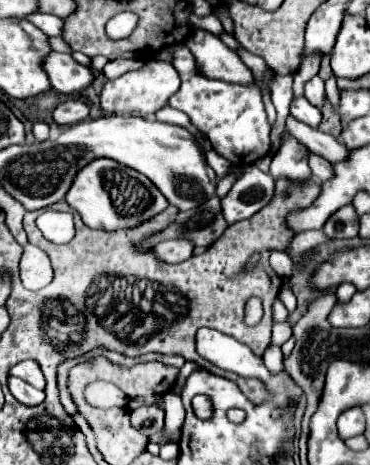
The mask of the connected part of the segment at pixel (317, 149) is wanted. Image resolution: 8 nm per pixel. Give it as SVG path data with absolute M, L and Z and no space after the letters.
M287 118L287 130L305 146L309 146L309 150L313 154L323 156L325 160L333 162L345 162L345 158L349 156L349 150L345 146L341 146L341 142L317 128L311 128L307 124L297 122L295 118Z

